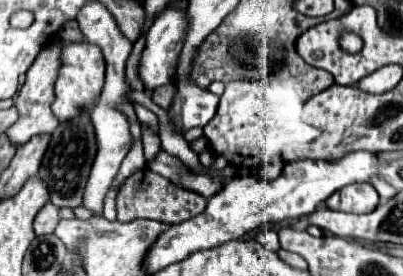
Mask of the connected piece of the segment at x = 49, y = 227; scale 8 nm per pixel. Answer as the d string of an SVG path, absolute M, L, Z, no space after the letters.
M48 202L40 212L38 212L38 216L36 216L36 220L34 220L34 232L36 234L52 234L54 232L54 228L56 228L56 224L58 224L58 208L52 204L52 202Z

